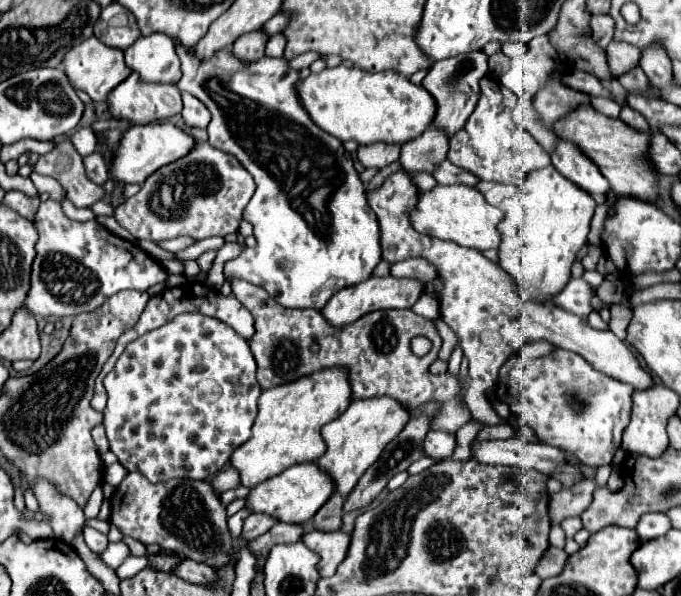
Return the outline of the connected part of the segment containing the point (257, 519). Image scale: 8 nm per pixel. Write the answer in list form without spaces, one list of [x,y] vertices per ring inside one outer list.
[[[253,513],[245,519],[245,525],[243,525],[243,537],[253,541],[257,537],[261,537],[263,533],[267,533],[279,519],[273,517],[273,515],[267,515],[267,513]]]

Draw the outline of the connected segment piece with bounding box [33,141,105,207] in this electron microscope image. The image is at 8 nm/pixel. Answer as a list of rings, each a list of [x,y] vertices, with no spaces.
[[[63,141],[61,147],[57,147],[57,151],[39,157],[33,171],[57,179],[75,207],[91,207],[93,203],[105,197],[103,187],[95,185],[87,177],[83,159],[75,151],[71,141]]]

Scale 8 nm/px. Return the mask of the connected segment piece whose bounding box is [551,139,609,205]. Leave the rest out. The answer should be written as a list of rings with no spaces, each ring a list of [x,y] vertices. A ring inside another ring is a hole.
[[[557,139],[557,149],[551,155],[551,163],[565,179],[587,191],[597,205],[605,203],[609,183],[603,179],[603,175],[599,175],[597,167],[593,167],[593,163],[589,163],[589,159],[577,151],[577,147],[569,147],[569,143],[561,143],[561,139]]]

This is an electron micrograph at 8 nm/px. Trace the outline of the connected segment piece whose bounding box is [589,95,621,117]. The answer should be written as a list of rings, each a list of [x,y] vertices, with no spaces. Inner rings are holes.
[[[591,95],[589,99],[591,99],[593,107],[595,107],[597,111],[601,111],[603,115],[607,115],[607,117],[619,117],[619,111],[621,111],[621,107],[619,107],[615,101],[611,101],[611,99],[605,99],[605,97],[595,97],[595,95]]]

